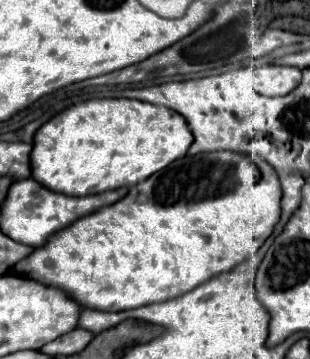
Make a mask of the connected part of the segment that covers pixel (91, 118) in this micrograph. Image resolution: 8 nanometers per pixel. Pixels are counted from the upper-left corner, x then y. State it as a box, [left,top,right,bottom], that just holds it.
[32,98,192,196]

